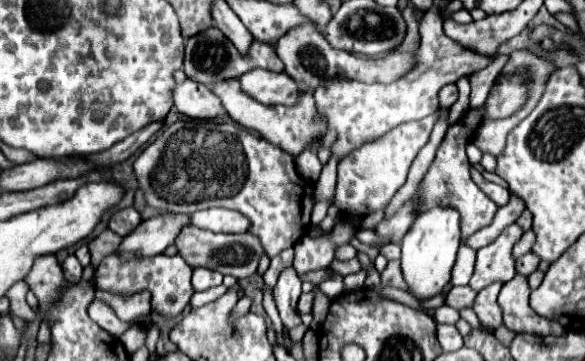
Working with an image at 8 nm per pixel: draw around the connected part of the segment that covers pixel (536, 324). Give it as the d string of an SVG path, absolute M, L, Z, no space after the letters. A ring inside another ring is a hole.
M516 275L508 281L498 295L498 303L504 311L504 325L514 333L534 333L534 335L566 335L566 329L560 323L552 323L536 315L530 305L530 287L524 275Z

